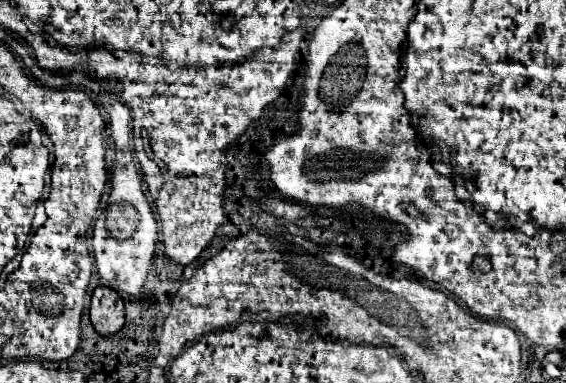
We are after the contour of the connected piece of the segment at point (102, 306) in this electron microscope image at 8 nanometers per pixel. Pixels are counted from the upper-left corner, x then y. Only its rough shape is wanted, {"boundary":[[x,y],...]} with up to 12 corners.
{"boundary":[[114,289],[92,295],[90,321],[110,337],[124,325],[124,301]]}

